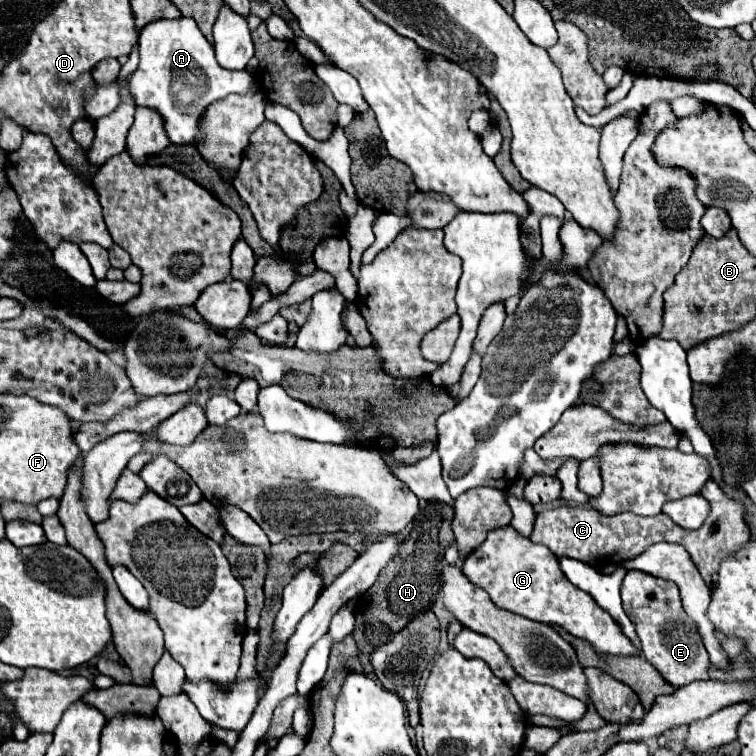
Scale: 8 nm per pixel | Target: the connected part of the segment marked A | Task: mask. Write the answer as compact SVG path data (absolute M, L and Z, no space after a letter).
M189 17L157 19L143 25L139 33L141 61L129 81L129 91L137 105L153 107L161 113L171 143L197 145L201 139L197 121L209 103L227 97L229 93L247 95L257 91L255 79L247 69L227 71L217 63L213 47Z

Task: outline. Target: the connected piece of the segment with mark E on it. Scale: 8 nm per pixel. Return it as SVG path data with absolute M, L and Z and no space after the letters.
M627 571L621 587L623 609L633 621L641 639L645 659L675 687L689 685L697 679L709 679L709 657L695 623L683 611L679 587L673 581L653 577L643 571Z

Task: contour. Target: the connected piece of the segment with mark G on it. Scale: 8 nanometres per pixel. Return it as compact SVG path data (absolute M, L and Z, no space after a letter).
M511 525L491 531L483 545L465 559L463 573L471 583L485 589L491 601L501 609L533 621L559 625L573 637L589 641L593 649L603 655L641 655L641 651L635 651L629 637L625 637L619 623L603 611L587 591L573 587L559 569L559 559L547 551L547 547L519 537Z

